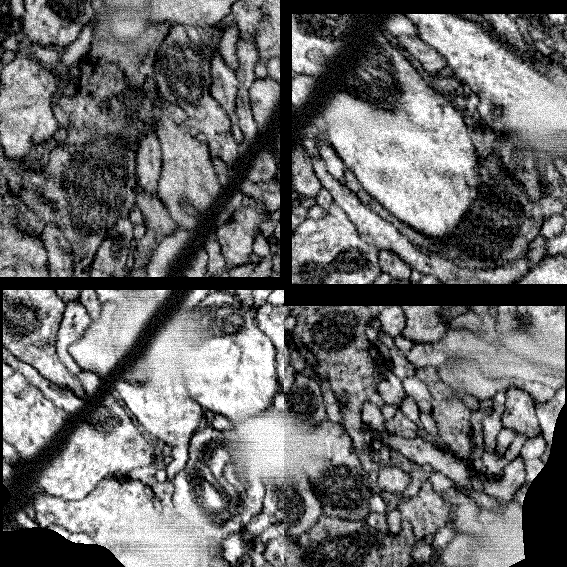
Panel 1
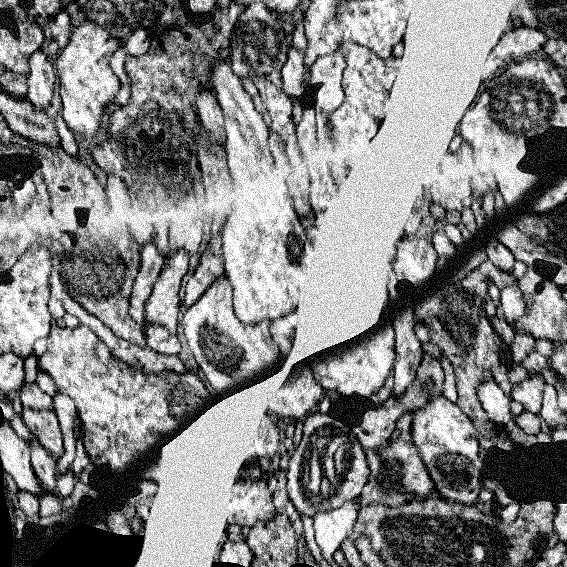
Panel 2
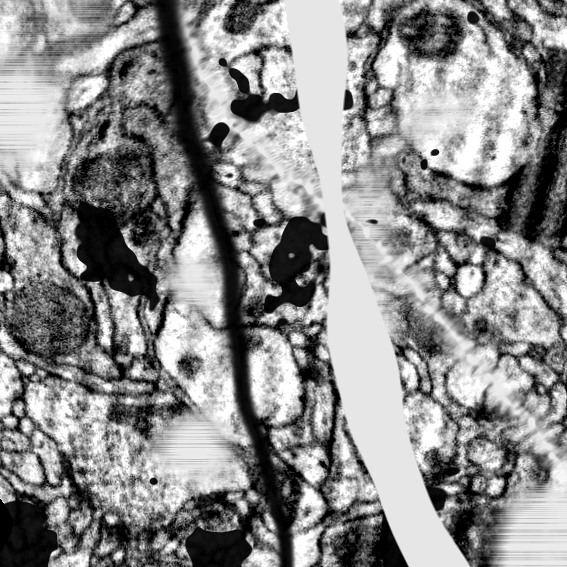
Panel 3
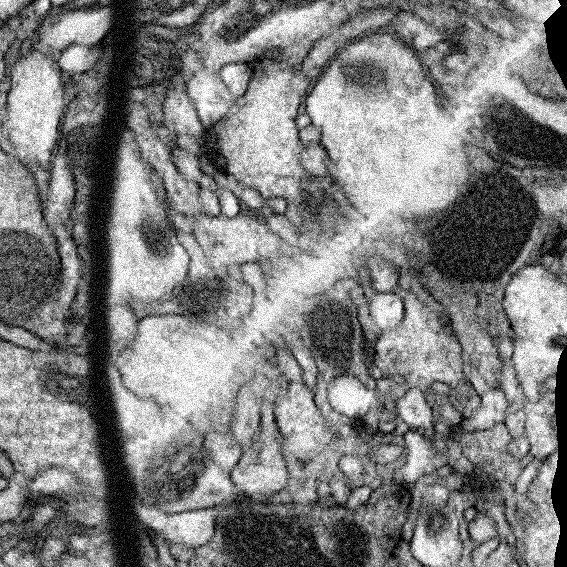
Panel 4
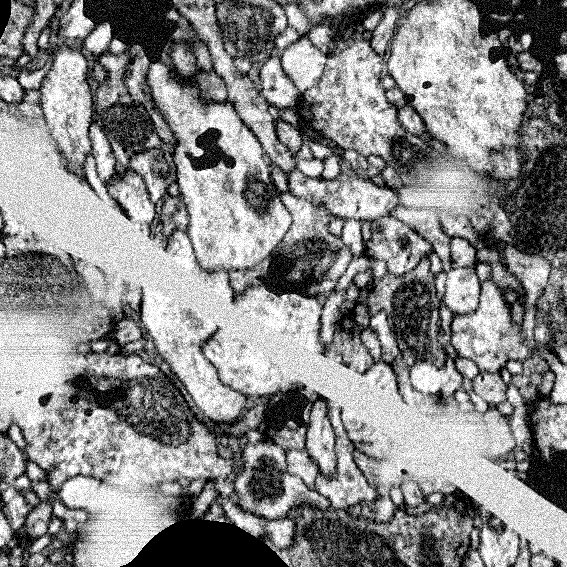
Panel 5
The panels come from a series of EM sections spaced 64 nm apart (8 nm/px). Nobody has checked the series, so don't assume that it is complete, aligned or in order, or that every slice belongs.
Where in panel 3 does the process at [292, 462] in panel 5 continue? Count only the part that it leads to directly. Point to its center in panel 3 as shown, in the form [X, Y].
[310, 461]

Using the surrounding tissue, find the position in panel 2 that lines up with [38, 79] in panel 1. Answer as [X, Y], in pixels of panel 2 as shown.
[108, 40]

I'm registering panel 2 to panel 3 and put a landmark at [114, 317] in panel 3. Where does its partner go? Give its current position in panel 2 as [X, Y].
[156, 281]

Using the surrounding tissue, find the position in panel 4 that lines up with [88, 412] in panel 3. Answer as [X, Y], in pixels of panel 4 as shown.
[23, 376]

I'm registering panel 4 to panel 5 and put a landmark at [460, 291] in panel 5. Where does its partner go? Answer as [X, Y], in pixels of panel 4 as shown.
[384, 316]

